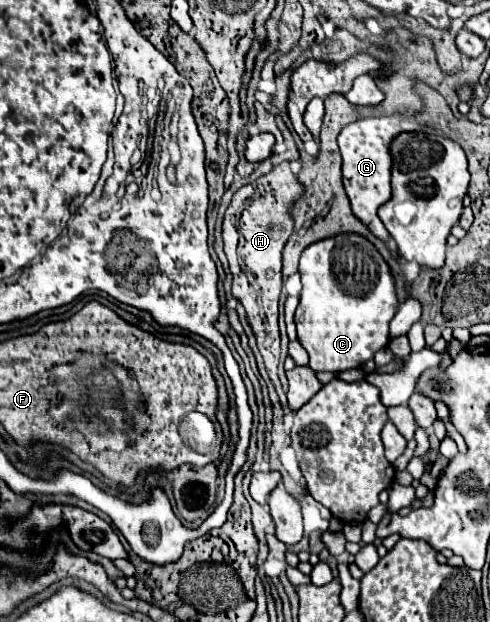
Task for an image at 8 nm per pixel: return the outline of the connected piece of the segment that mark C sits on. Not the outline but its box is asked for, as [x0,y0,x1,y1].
[295,234,399,372]

